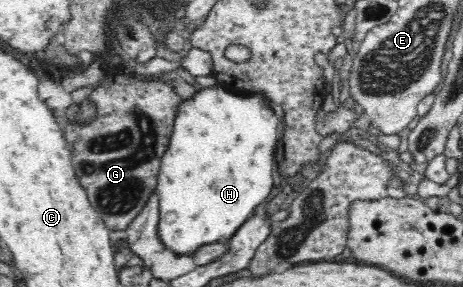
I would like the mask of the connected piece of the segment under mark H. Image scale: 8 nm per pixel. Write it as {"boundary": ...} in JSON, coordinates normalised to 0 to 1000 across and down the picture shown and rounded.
{"boundary":[[[469,282],[458,300],[430,307],[419,328],[404,345],[391,345],[389,366],[382,373],[380,408],[376,411],[365,495],[356,530],[346,544],[348,564],[339,610],[339,641],[330,655],[341,676],[346,714],[346,767],[343,767],[343,819],[361,864],[378,882],[393,889],[410,885],[438,847],[458,847],[473,836],[477,826],[495,829],[512,791],[538,760],[538,746],[551,732],[551,718],[568,704],[590,655],[590,551],[603,530],[605,488],[594,477],[600,415],[594,401],[594,383],[585,373],[581,338],[551,310],[544,317],[525,317],[521,324],[503,324],[490,303],[477,296]]]}

